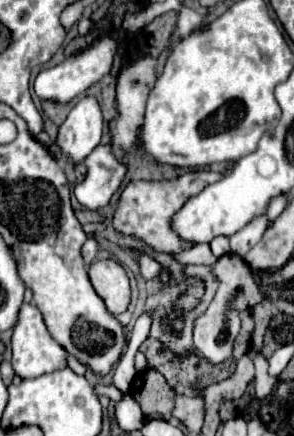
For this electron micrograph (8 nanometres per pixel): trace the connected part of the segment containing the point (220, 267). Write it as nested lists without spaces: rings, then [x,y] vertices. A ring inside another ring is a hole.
[[[224,254],[218,260],[218,264],[214,264],[212,268],[214,268],[214,276],[220,280],[220,286],[208,310],[204,312],[204,316],[196,320],[194,344],[200,358],[208,360],[210,364],[220,364],[232,356],[234,340],[240,334],[240,312],[260,304],[264,300],[264,292],[260,290],[260,284],[254,272],[250,272],[250,268],[246,268],[246,262],[238,258],[236,254]]]

